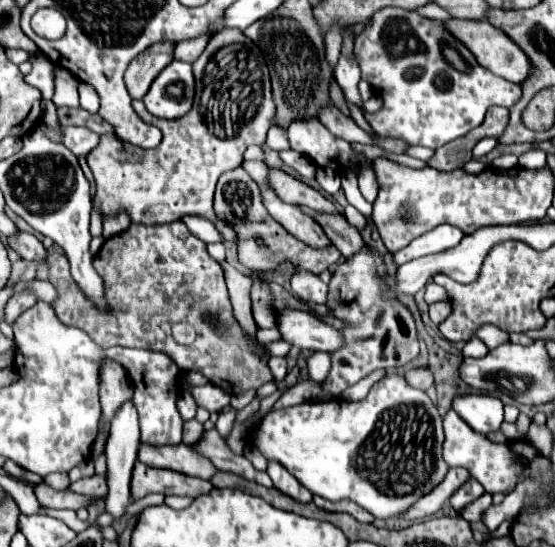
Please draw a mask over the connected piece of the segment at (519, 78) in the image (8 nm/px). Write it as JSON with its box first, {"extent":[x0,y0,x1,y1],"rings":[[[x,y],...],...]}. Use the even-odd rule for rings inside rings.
{"extent":[445,19,533,85],"rings":[[[449,19],[445,21],[445,25],[449,27],[449,31],[463,41],[471,53],[477,57],[479,65],[483,65],[485,69],[489,69],[491,73],[521,85],[525,79],[529,79],[529,75],[533,73],[533,63],[529,61],[529,57],[525,57],[525,51],[509,37],[505,37],[505,33],[501,33],[501,29],[489,25],[489,21],[465,21],[465,19]]]}

